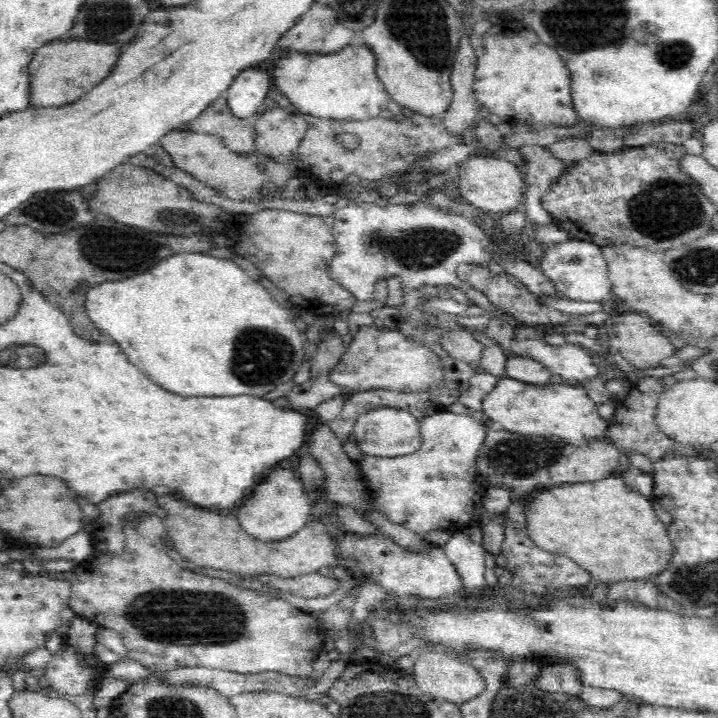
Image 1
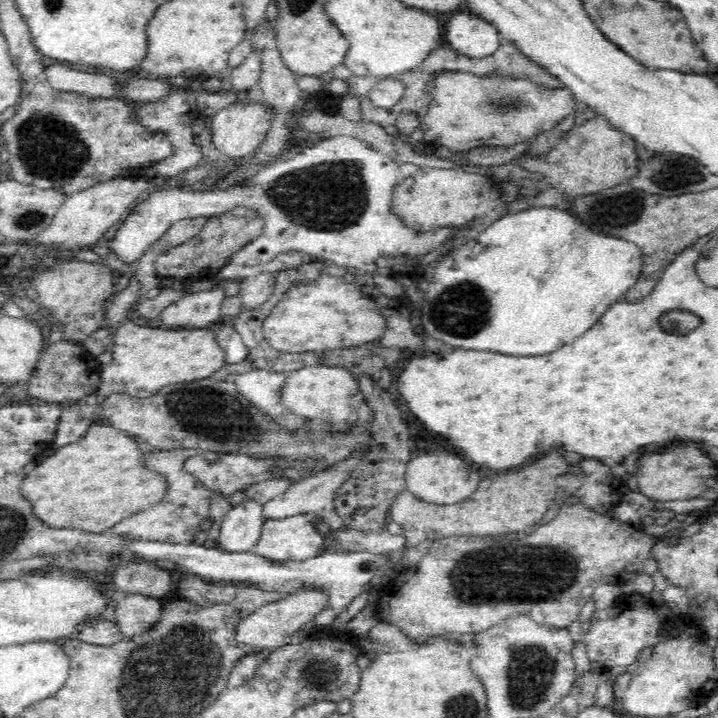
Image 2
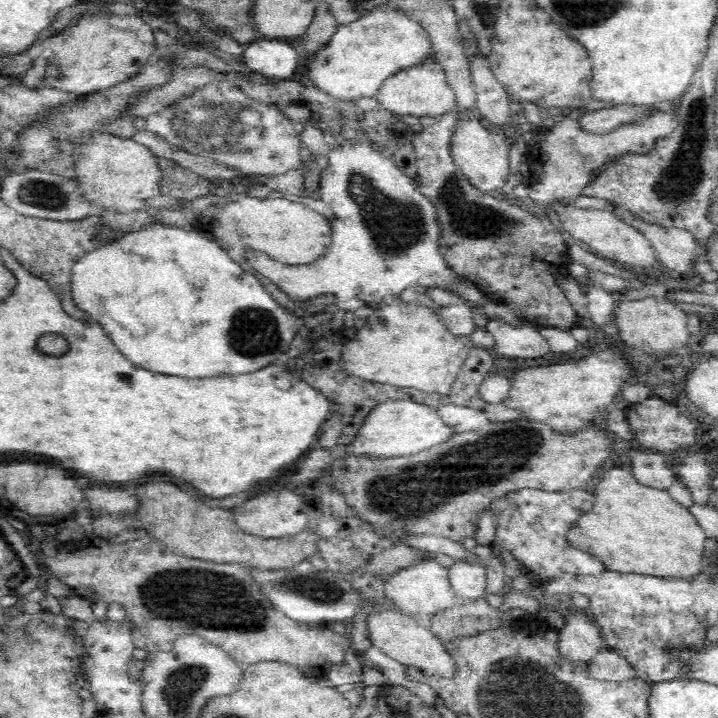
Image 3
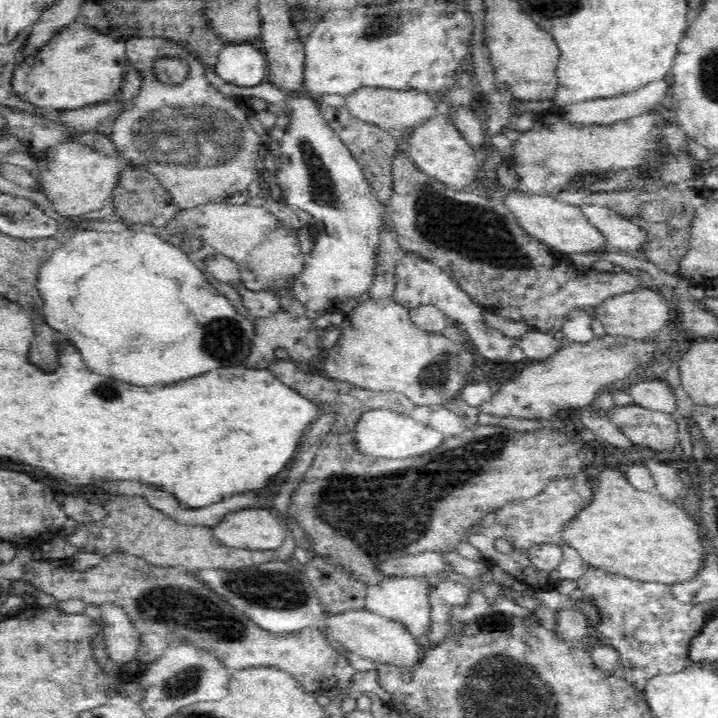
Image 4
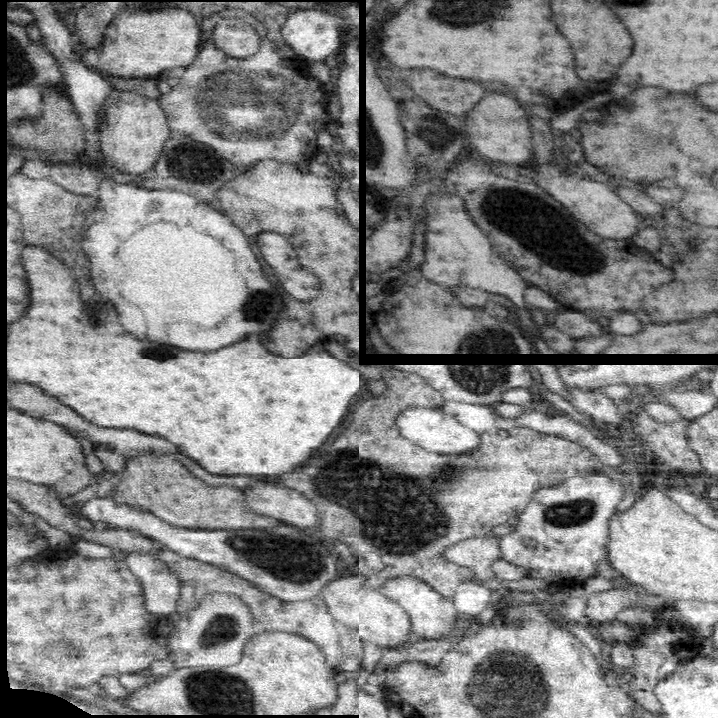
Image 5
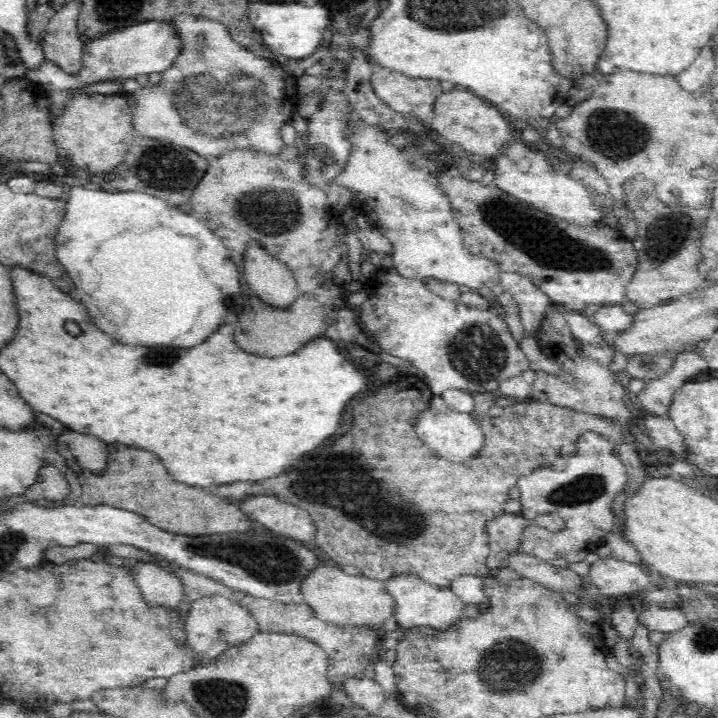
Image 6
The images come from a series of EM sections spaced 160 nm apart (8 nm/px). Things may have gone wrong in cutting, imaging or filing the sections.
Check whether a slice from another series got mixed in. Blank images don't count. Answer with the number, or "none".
none

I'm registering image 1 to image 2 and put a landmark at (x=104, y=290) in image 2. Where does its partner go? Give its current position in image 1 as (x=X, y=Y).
(x=615, y=337)

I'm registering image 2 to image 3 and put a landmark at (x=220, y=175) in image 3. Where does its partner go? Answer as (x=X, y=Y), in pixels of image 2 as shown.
(x=504, y=141)

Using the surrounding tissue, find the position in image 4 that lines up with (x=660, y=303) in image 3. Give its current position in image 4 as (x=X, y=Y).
(x=634, y=306)

